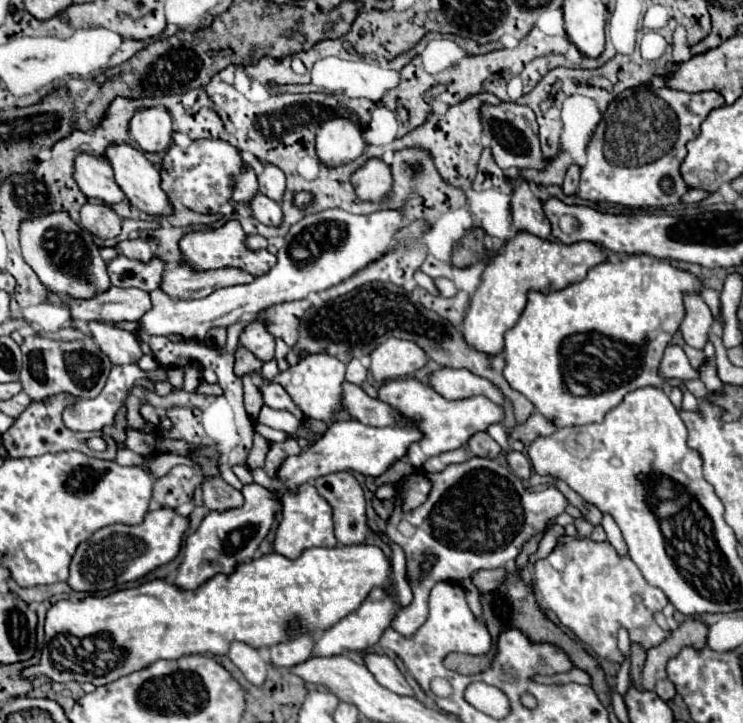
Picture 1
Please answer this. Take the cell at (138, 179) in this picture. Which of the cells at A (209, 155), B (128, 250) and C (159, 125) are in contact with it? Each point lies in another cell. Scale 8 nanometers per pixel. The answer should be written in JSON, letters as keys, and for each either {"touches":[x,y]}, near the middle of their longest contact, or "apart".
{"A":{"touches":[164,190]},"B":"apart","C":{"touches":[138,147]}}

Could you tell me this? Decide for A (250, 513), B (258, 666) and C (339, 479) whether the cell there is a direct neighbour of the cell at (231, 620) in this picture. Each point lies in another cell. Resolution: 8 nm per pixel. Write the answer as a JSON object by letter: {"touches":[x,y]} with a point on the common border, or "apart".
{"A":{"touches":[213,576]},"B":{"touches":[245,644]},"C":{"touches":[351,544]}}

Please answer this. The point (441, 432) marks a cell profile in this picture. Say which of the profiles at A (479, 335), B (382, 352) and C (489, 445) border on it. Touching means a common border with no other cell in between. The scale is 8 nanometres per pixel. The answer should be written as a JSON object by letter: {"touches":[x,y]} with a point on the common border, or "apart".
{"A":"apart","B":{"touches":[396,379]},"C":{"touches":[473,435]}}

